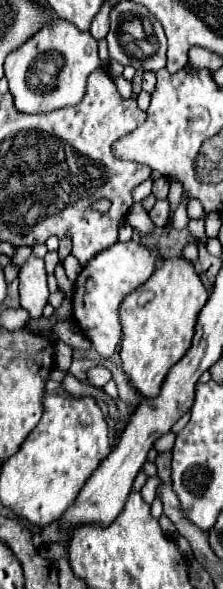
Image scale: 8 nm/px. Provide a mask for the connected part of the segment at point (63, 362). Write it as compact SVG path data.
M55 343L55 365L61 371L69 371L73 361L73 349L65 343Z

